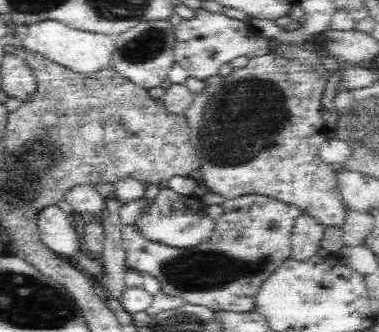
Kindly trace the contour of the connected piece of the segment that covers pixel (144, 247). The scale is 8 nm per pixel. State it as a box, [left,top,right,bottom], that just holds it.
[122,194,302,313]

